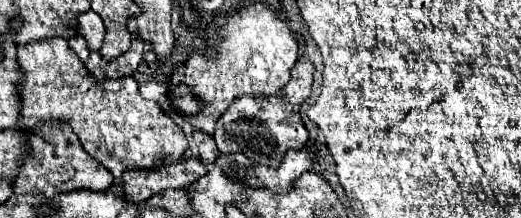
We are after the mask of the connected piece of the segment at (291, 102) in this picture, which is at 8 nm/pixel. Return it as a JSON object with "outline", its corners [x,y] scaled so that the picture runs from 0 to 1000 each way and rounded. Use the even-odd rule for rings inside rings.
{"outline":[[[576,261],[560,307],[560,362],[526,436],[464,436],[415,555],[411,638],[422,702],[468,702],[488,748],[530,766],[553,683],[580,683],[591,647],[591,601],[576,546],[576,491],[595,445],[603,298]]]}

